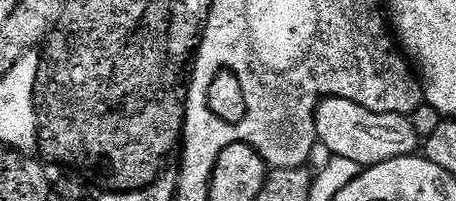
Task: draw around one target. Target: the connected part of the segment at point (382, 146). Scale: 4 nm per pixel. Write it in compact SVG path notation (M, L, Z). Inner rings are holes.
M325 97L315 104L316 137L329 156L346 157L346 161L359 163L361 168L375 167L391 159L416 155L422 140L414 133L414 125L407 115L374 113L354 101Z

